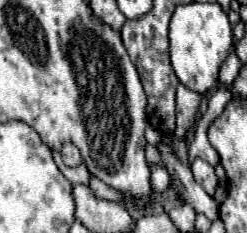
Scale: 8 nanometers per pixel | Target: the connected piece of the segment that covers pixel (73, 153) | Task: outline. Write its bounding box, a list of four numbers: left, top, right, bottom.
[61,142,83,166]

